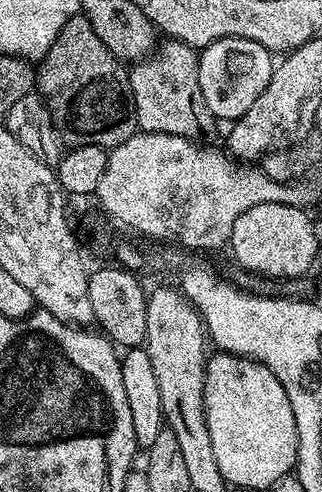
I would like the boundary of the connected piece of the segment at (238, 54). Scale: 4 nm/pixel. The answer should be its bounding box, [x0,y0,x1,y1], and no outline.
[198,38,273,120]

